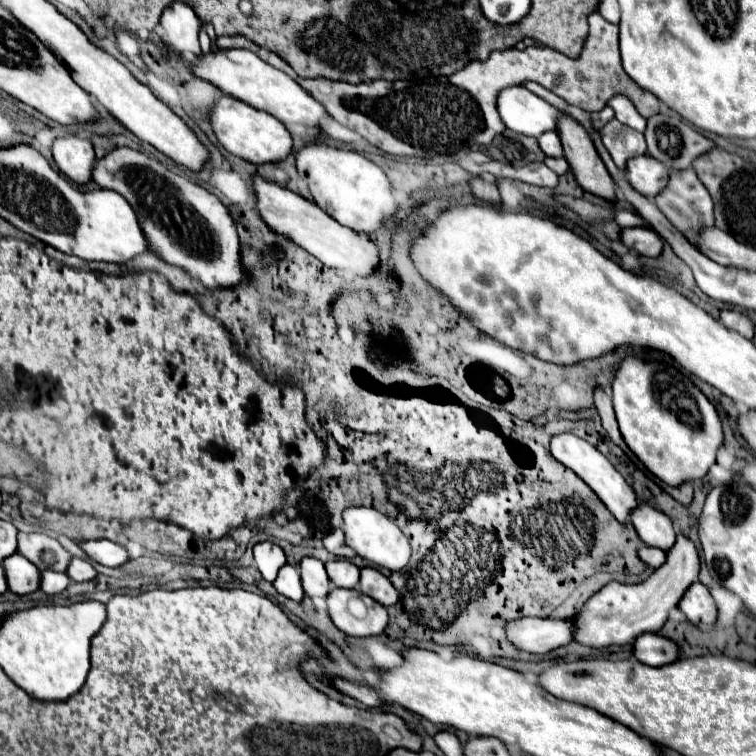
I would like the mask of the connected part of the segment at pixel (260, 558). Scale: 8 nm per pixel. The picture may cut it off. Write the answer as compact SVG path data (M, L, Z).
M269 541L257 543L255 549L253 549L253 555L255 555L255 565L257 565L259 573L269 583L273 583L279 569L283 565L287 565L287 557L285 557L283 549L279 545L275 545L275 543L269 543Z

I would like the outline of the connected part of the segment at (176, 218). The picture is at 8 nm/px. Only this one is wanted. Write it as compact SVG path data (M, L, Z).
M129 147L109 151L95 163L91 177L101 189L117 191L127 199L137 215L149 253L183 269L191 279L201 281L209 291L237 287L237 283L243 283L249 277L249 271L241 261L235 221L217 195L181 175L175 175L157 159Z

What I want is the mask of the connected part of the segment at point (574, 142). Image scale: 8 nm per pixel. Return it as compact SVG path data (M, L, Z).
M563 113L557 121L557 133L563 143L565 159L569 161L577 183L587 193L593 193L607 201L615 201L613 179L607 173L585 127L571 119L567 113Z

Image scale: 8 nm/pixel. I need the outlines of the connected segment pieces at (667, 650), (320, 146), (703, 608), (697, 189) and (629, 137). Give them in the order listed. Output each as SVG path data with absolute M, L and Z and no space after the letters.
M639 635L633 643L633 655L639 663L661 667L677 661L677 651L673 651L673 643L663 635Z
M309 143L295 153L295 163L299 177L307 183L313 195L313 201L327 215L337 219L337 223L353 231L375 231L381 227L381 221L397 211L397 201L383 169L355 151L337 149L325 143Z
M693 583L683 595L679 609L687 615L693 625L713 625L717 621L717 607L703 583Z
M693 169L671 175L669 185L657 195L655 203L681 233L699 225L713 225L713 201Z
M615 119L601 129L601 141L621 171L625 171L631 157L647 153L643 133L633 131Z

